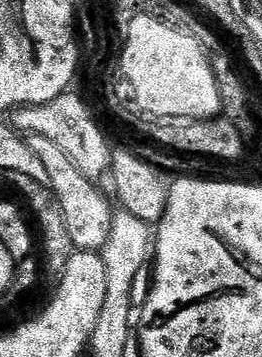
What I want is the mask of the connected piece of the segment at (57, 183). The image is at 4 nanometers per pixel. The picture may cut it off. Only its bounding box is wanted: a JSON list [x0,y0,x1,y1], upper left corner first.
[28,135,112,252]

